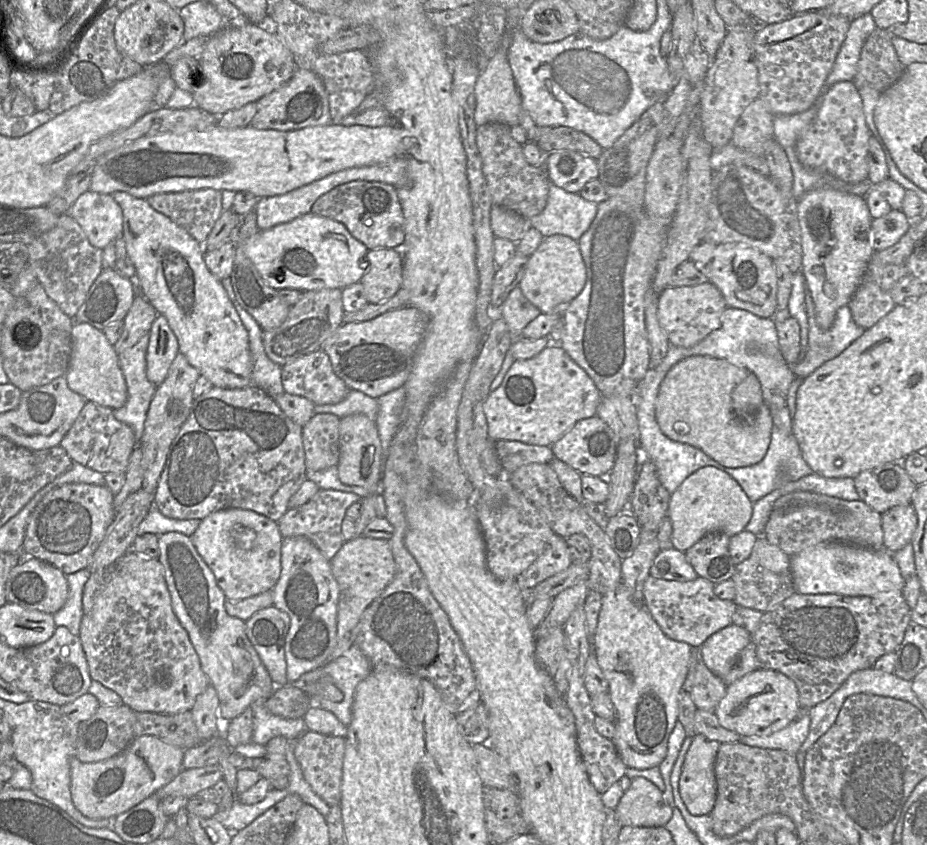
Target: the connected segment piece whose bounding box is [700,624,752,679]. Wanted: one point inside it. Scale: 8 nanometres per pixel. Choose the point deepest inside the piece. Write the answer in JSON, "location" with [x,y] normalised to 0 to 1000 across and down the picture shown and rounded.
{"location":[777,770]}

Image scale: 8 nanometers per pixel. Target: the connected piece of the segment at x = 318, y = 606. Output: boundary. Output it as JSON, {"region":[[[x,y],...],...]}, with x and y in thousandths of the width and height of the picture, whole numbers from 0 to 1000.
{"region":[[[318,634],[304,639],[303,676],[294,702],[294,717],[307,724],[313,734],[306,762],[309,802],[313,809],[318,809],[327,798],[356,783],[356,776],[364,763],[364,722],[367,697],[358,679],[356,663],[352,662],[333,638]]]}

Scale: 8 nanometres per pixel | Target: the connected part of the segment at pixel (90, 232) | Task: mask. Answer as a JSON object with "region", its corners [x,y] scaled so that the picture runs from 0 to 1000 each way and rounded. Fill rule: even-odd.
{"region":[[[95,225],[77,243],[73,253],[86,266],[102,293],[111,296],[132,279],[132,247],[118,230]]]}

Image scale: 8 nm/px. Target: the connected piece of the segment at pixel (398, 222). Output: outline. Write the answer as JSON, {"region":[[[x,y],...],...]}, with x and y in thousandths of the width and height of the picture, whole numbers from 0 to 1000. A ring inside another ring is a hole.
{"region":[[[384,213],[366,219],[345,232],[337,244],[338,253],[369,264],[397,296],[431,296],[437,282],[437,260],[427,221],[412,215]]]}

